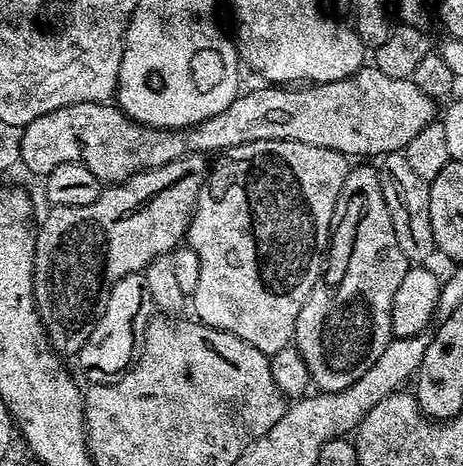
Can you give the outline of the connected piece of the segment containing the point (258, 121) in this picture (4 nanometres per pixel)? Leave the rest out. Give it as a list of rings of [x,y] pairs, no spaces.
[[[364,65],[341,81],[312,83],[310,85],[259,85],[252,91],[244,90],[221,113],[209,117],[192,127],[172,129],[169,127],[147,127],[130,119],[114,102],[74,103],[53,113],[45,113],[22,128],[20,137],[20,159],[22,169],[46,177],[57,165],[80,163],[99,179],[100,184],[123,183],[142,171],[148,171],[169,161],[177,161],[185,155],[196,153],[226,153],[237,145],[249,141],[301,141],[301,145],[321,145],[321,149],[333,149],[343,155],[375,155],[382,157],[402,152],[403,148],[425,129],[425,125],[436,122],[437,103],[429,98],[411,79],[385,77],[374,65]]]

